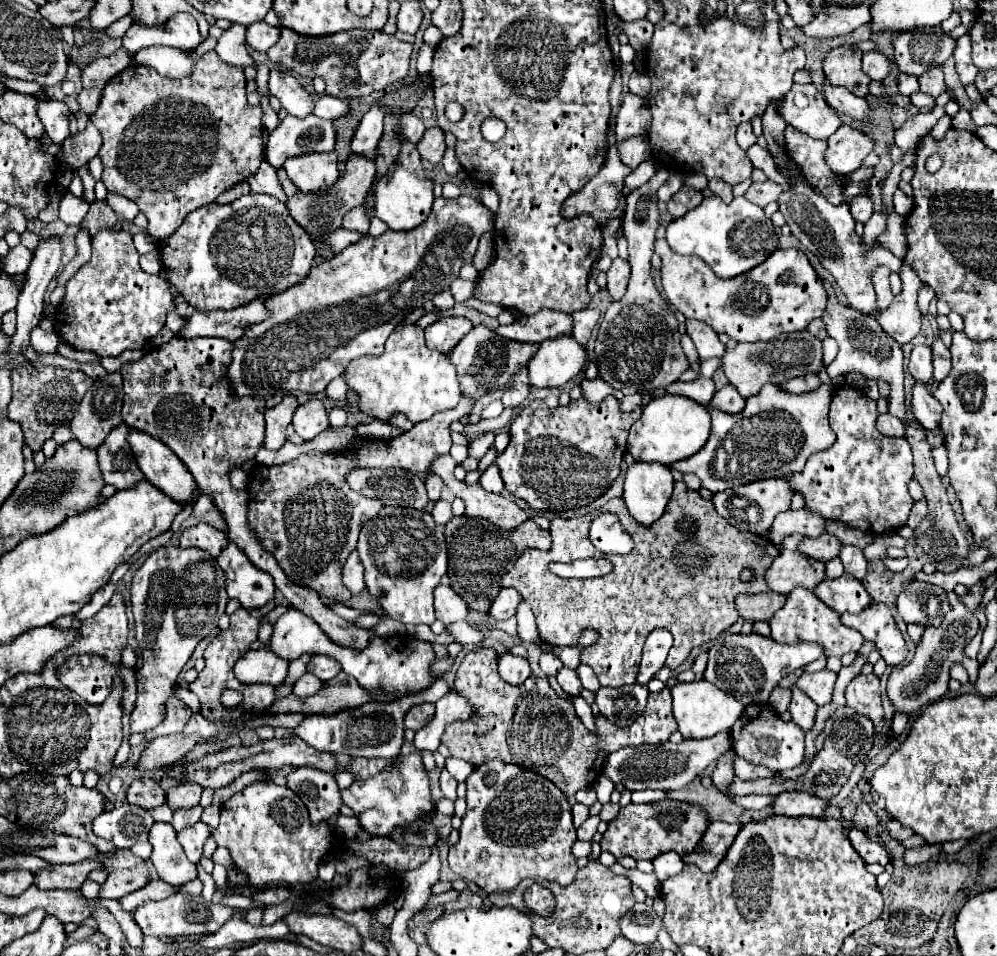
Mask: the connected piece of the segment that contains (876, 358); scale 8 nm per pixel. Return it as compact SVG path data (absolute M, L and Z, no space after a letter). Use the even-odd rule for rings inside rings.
M828 284L828 308L822 316L826 334L834 338L840 346L836 360L826 368L828 376L834 380L846 372L858 372L866 378L882 378L892 386L890 392L890 414L904 420L906 406L904 406L904 372L902 372L902 348L896 340L892 340L878 324L874 316L864 316L864 312L856 312L852 306L844 306L838 302L834 288Z

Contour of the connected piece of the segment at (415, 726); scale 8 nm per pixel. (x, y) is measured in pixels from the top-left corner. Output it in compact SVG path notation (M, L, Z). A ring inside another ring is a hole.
M418 704L418 706L412 706L406 716L404 716L404 726L410 728L410 730L420 730L428 724L428 720L434 716L434 704Z

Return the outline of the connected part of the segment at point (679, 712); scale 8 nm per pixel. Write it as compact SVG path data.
M700 680L690 684L676 684L672 688L672 712L678 722L678 732L684 738L710 738L718 732L726 732L742 716L744 706L730 694L718 690L714 684Z

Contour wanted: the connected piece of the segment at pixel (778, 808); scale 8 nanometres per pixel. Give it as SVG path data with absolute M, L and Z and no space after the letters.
M794 790L778 794L772 802L772 812L776 816L788 816L788 818L800 818L800 816L820 818L820 814L826 810L826 804L828 800Z

